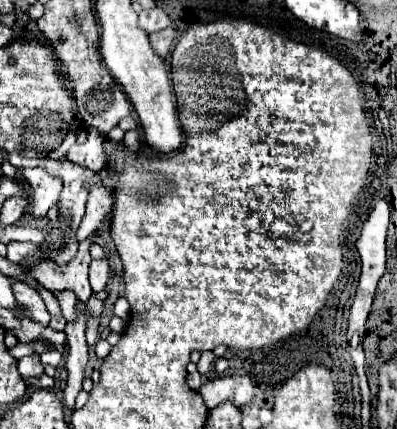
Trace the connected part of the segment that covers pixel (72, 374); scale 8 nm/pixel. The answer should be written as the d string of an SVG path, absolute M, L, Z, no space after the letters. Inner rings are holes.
M75 310L77 320L69 322L65 328L67 334L67 358L65 366L69 370L67 386L63 390L63 404L67 408L73 408L75 396L81 392L81 382L83 382L83 368L87 364L87 342L85 342L85 328L87 328L87 318L83 316L81 310Z

